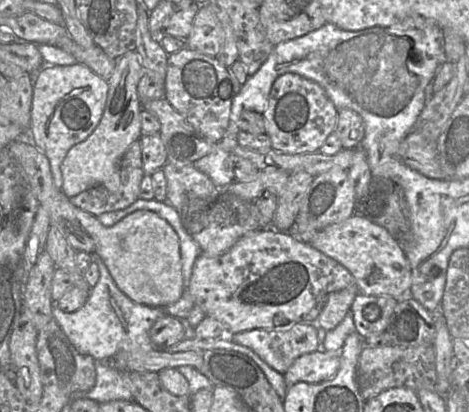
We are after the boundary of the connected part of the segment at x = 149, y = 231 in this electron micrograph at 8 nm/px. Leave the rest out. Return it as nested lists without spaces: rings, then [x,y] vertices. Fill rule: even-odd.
[[[55,185],[55,193],[44,196],[50,228],[60,232],[67,242],[77,251],[89,253],[99,258],[106,266],[118,288],[130,299],[150,307],[164,307],[175,303],[187,289],[183,284],[180,241],[174,228],[158,214],[150,211],[136,211],[113,226],[103,226],[96,216],[73,205],[61,188]]]

